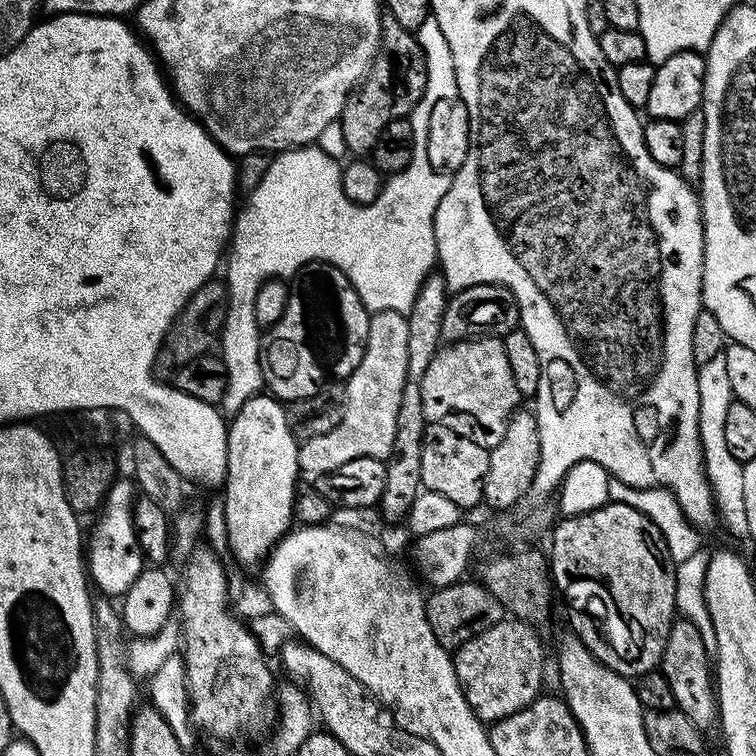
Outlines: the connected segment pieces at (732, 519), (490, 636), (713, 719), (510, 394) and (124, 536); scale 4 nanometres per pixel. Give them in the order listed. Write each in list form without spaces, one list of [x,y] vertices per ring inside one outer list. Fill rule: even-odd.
[[[721,354],[718,358],[710,358],[710,362],[699,365],[698,368],[698,402],[700,403],[700,441],[704,451],[704,469],[708,475],[708,481],[712,484],[712,495],[716,497],[716,507],[721,521],[728,523],[728,528],[736,536],[742,538],[748,536],[745,497],[742,494],[743,464],[726,446],[726,410],[730,410],[734,397],[730,390],[730,377],[726,371],[726,358]]]
[[[505,618],[490,626],[490,630],[472,636],[462,647],[455,649],[456,677],[466,702],[479,720],[495,722],[510,714],[518,714],[518,710],[530,706],[541,695],[543,688],[540,687],[544,684],[544,644],[540,636],[541,633],[531,624],[524,624],[515,618]]]
[[[687,618],[672,621],[670,638],[666,638],[666,650],[660,659],[659,671],[664,673],[670,690],[674,690],[676,707],[705,734],[718,724],[718,692],[714,687],[714,664],[706,652],[698,626]]]
[[[480,334],[471,340],[445,343],[426,368],[426,374],[422,378],[422,408],[426,410],[428,423],[450,426],[454,434],[462,434],[462,438],[470,438],[470,442],[478,442],[478,446],[489,450],[502,442],[508,419],[518,411],[520,403],[522,397],[518,386],[514,384],[514,374],[510,374],[506,346],[499,336]]]
[[[117,479],[105,496],[102,507],[95,517],[96,529],[92,541],[86,544],[86,572],[91,583],[101,588],[108,598],[123,597],[134,586],[134,578],[144,571],[146,561],[140,549],[140,534],[136,531],[133,507],[138,499],[138,489],[131,479]]]

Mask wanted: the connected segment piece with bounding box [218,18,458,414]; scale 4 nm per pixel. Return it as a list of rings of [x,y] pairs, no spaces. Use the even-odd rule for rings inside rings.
[[[430,18],[426,22],[422,22],[422,26],[415,29],[414,35],[416,41],[422,46],[422,54],[426,58],[426,90],[422,94],[422,98],[418,102],[418,106],[414,106],[410,117],[414,133],[412,135],[413,156],[410,158],[409,164],[395,174],[387,177],[384,189],[381,190],[379,198],[372,204],[355,204],[350,202],[350,198],[346,198],[346,194],[342,188],[342,171],[341,165],[324,153],[317,146],[301,146],[299,148],[290,148],[287,152],[273,155],[268,162],[268,169],[262,178],[262,182],[258,182],[256,189],[247,193],[244,209],[237,211],[234,216],[234,223],[230,233],[230,247],[226,252],[226,268],[228,264],[228,280],[226,279],[226,311],[224,314],[224,327],[221,328],[218,337],[218,355],[222,363],[226,366],[226,394],[222,401],[222,408],[225,413],[235,414],[236,411],[246,403],[250,398],[261,395],[265,391],[264,383],[264,362],[262,359],[262,326],[254,318],[254,298],[258,294],[261,284],[265,284],[268,280],[277,278],[292,278],[297,275],[305,266],[317,262],[334,265],[338,270],[342,270],[342,274],[346,274],[346,278],[350,278],[350,282],[354,286],[354,290],[358,290],[358,298],[362,298],[362,302],[368,307],[369,313],[385,312],[386,310],[394,310],[395,312],[403,312],[405,314],[411,312],[412,307],[416,305],[416,299],[420,293],[420,287],[424,284],[427,276],[433,275],[434,269],[438,264],[436,255],[436,235],[434,234],[434,218],[438,210],[438,202],[442,202],[442,198],[446,194],[450,183],[450,176],[447,172],[439,172],[434,170],[434,166],[430,166],[430,158],[428,157],[428,127],[430,126],[430,110],[434,110],[434,105],[442,98],[454,98],[458,95],[458,78],[454,70],[454,54],[450,54],[450,42],[446,42],[446,34],[442,34],[442,26],[438,26],[435,18]]]

